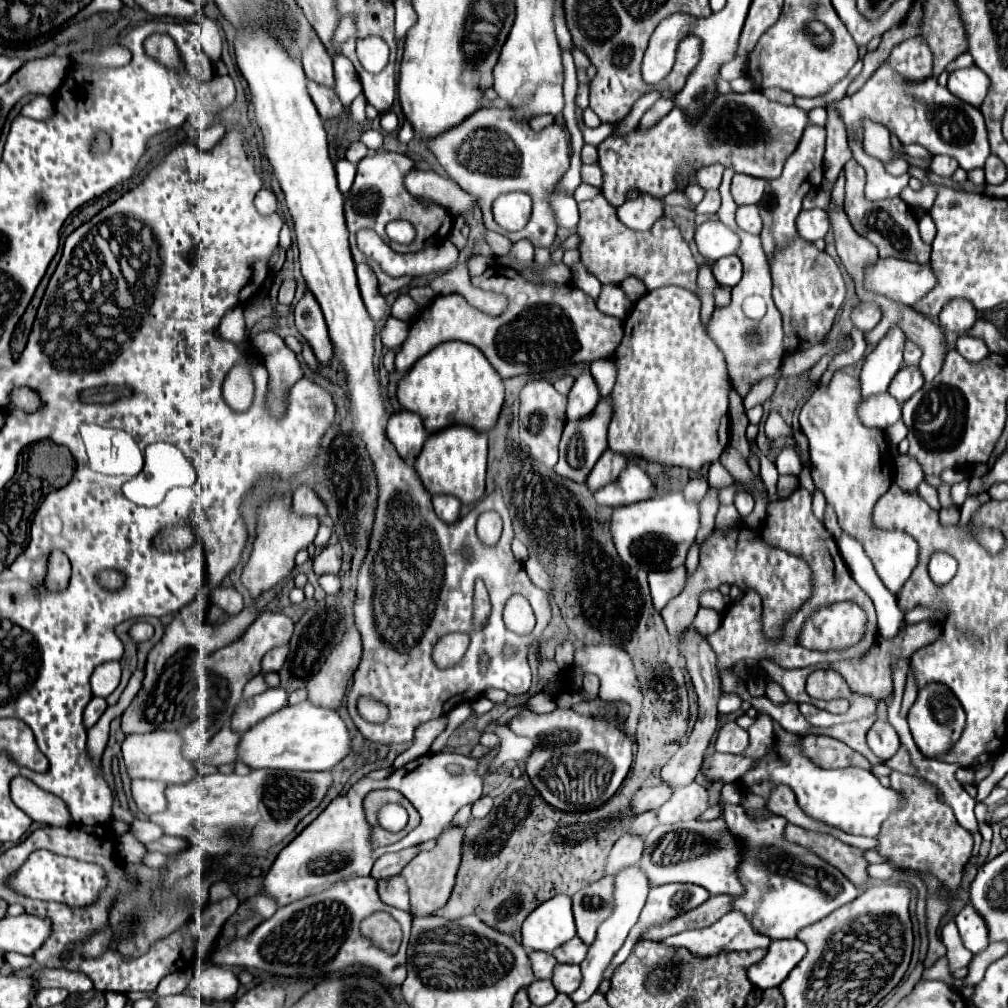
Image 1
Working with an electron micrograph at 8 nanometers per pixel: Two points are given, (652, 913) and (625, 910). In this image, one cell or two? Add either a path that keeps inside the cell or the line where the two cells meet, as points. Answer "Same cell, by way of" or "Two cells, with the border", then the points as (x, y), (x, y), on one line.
Two cells, with the border (604, 979), (605, 971), (609, 968), (613, 957), (619, 952), (625, 939), (629, 936), (633, 925), (639, 920), (639, 915), (646, 903), (650, 886)

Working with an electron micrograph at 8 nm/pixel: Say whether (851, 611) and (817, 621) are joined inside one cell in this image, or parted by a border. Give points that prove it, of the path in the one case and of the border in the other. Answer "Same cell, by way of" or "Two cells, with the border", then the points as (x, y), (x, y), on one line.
Same cell, by way of (820, 617)

